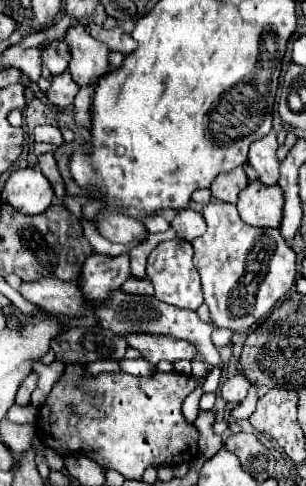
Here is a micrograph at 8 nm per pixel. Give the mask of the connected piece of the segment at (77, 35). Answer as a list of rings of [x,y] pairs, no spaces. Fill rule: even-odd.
[[[77,24],[69,28],[65,42],[71,46],[71,56],[73,56],[69,64],[69,72],[79,88],[97,84],[97,80],[109,72],[111,50],[105,44],[95,42],[85,32],[85,26]]]

